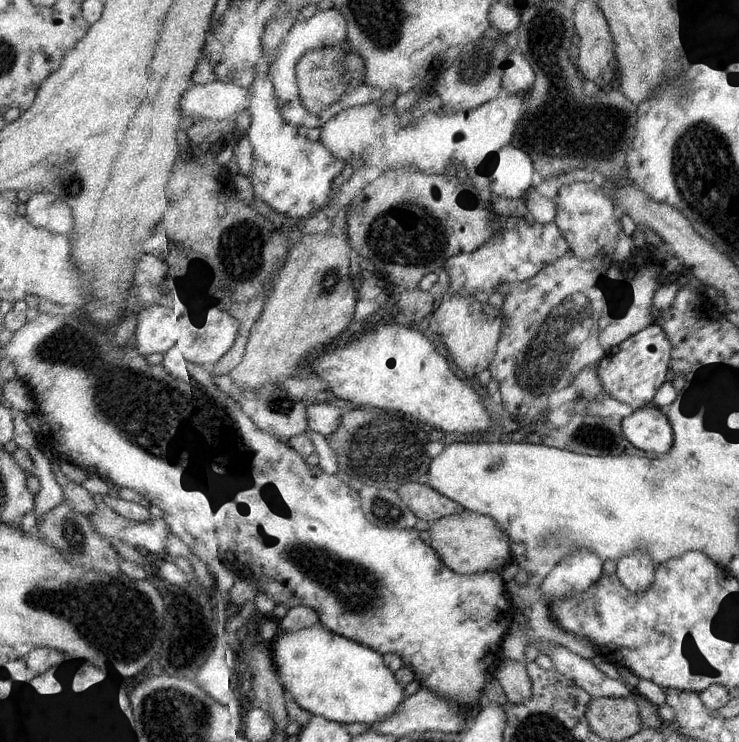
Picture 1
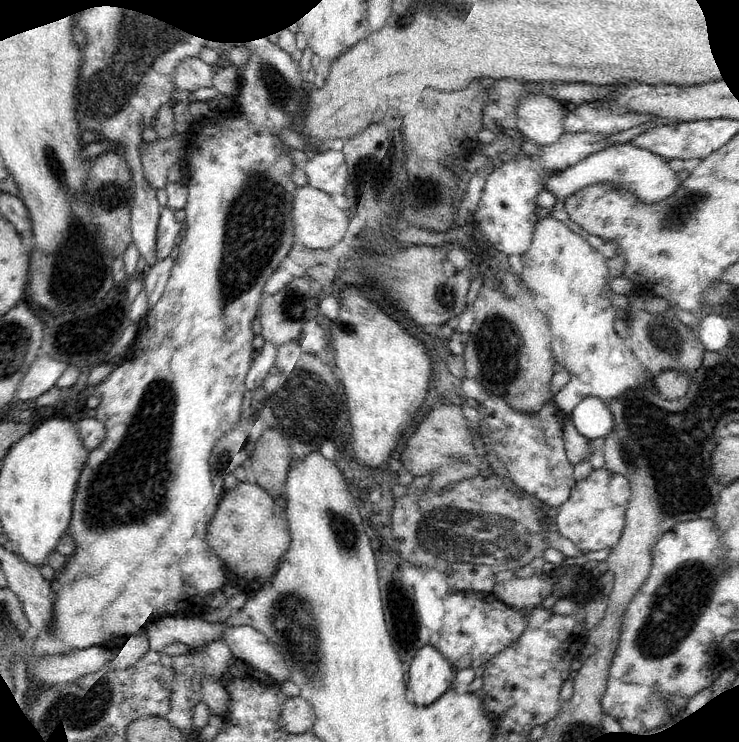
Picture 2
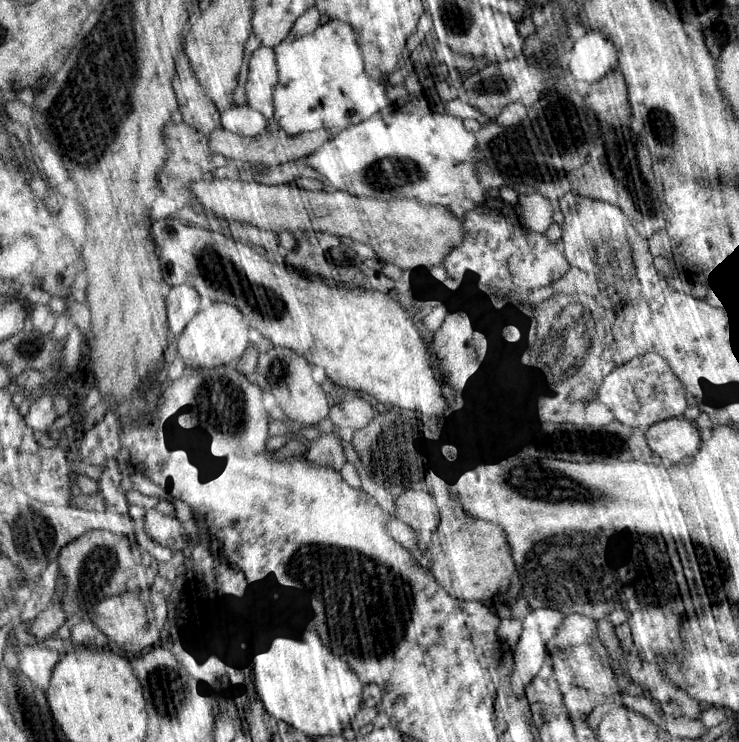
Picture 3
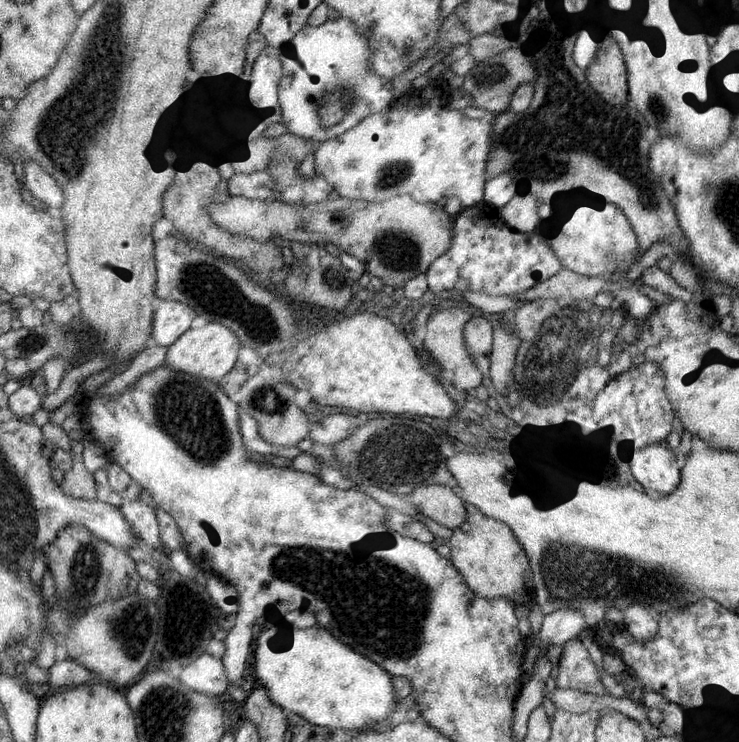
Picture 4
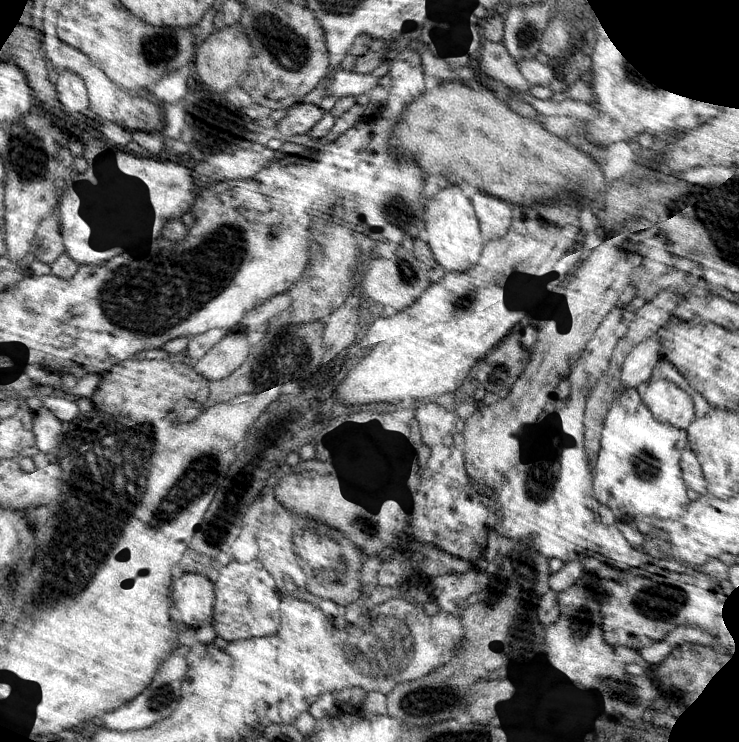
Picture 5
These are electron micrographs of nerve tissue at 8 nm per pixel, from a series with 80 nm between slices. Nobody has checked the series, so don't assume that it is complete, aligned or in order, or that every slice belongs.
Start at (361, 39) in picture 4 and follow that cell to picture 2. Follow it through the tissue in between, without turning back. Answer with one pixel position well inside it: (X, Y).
(645, 173)

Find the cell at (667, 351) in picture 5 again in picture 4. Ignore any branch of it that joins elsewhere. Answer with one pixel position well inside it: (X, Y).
(219, 45)

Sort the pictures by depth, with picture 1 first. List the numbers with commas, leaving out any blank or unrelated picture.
1, 2, 4, 3, 5

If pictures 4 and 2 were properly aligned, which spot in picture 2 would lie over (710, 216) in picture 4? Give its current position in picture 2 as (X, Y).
(656, 602)

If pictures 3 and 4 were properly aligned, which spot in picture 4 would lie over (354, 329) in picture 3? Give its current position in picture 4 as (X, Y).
(342, 348)

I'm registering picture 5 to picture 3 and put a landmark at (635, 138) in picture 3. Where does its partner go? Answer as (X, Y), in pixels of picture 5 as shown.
(470, 718)

